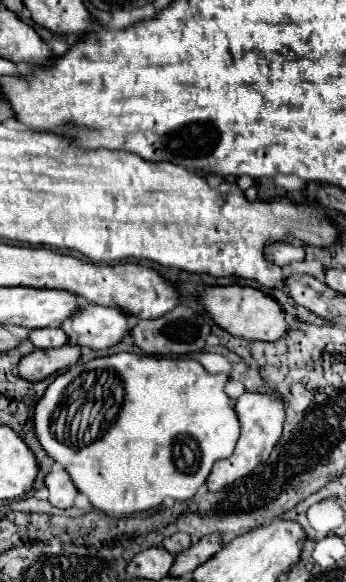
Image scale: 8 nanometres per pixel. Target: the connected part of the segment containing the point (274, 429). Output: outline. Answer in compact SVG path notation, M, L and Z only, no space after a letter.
M243 393L237 403L235 403L235 413L241 425L241 433L235 445L235 451L217 461L207 477L207 489L209 491L219 491L225 485L237 481L239 477L245 477L247 473L251 473L259 463L265 463L273 451L273 447L277 445L281 433L283 433L283 421L285 421L285 411L283 411L283 403L281 399L269 397L269 395L261 395L261 393Z

